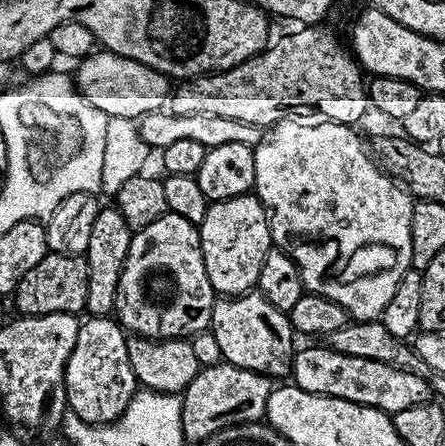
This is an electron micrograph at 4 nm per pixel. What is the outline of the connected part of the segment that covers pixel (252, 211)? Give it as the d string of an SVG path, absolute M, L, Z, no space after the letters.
M256 194L210 202L207 217L203 217L199 230L203 265L207 269L207 277L214 292L221 297L252 292L257 286L263 257L267 257L271 246L269 214Z

